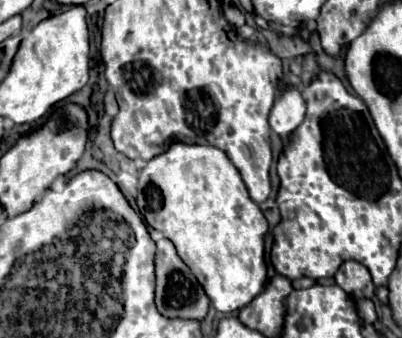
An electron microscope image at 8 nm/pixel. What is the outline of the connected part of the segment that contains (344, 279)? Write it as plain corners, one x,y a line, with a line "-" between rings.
346,261
344,265
340,265
334,279
348,295
355,299
371,299
375,294
376,288
372,283
372,275
358,261

